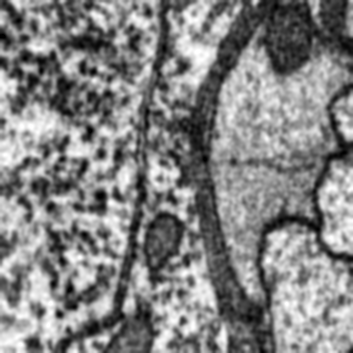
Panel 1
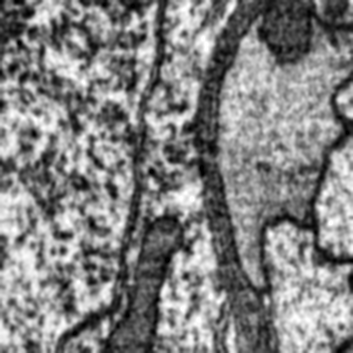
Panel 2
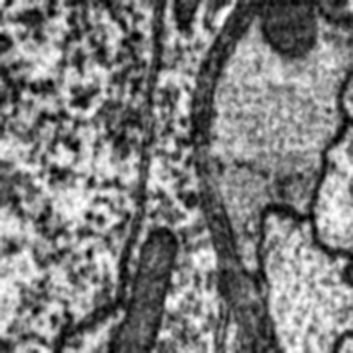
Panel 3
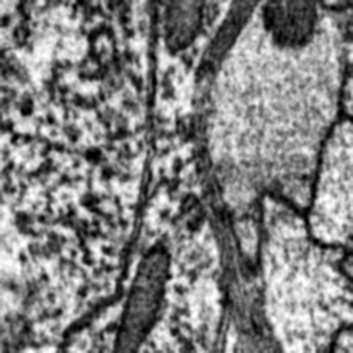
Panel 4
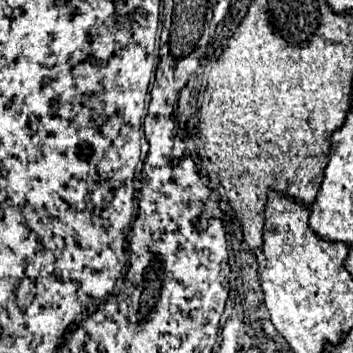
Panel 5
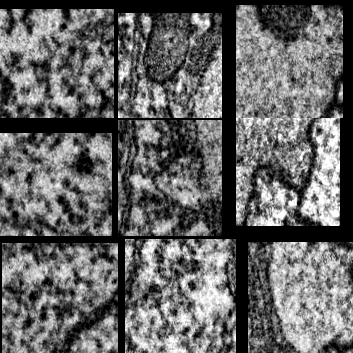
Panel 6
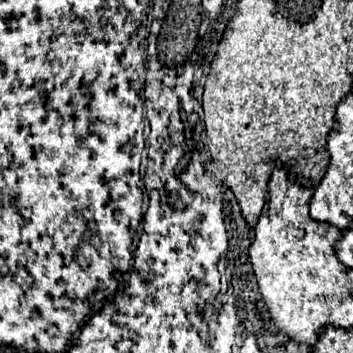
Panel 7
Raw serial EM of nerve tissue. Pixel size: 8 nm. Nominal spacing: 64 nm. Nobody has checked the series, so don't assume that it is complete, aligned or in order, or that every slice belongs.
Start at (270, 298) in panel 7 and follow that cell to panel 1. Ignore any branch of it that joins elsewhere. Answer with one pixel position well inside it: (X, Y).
(317, 306)

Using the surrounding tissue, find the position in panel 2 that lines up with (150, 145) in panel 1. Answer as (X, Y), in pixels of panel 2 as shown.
(147, 152)

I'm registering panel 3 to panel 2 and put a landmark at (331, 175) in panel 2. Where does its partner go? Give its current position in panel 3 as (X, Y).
(332, 176)

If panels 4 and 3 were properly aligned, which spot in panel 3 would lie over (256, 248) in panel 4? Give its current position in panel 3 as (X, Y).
(259, 251)

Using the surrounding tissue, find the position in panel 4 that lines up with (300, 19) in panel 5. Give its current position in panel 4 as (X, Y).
(297, 11)

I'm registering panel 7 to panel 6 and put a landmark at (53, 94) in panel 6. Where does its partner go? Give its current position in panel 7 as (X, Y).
(57, 84)

